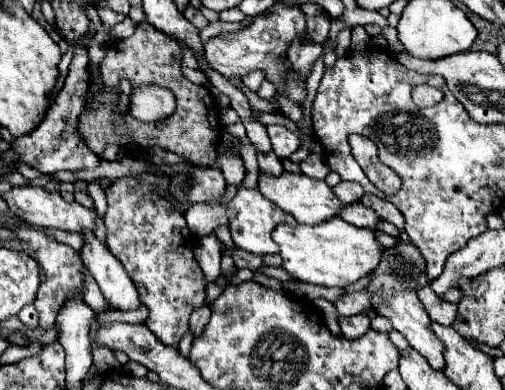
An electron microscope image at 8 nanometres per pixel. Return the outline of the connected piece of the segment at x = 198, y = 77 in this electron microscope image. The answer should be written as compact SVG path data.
M183 67L183 73L185 73L185 77L187 77L189 81L193 81L193 83L197 83L197 85L203 85L203 87L209 87L209 89L211 89L211 85L207 83L203 71L199 71L199 69L195 71L195 69L189 69L189 67Z

